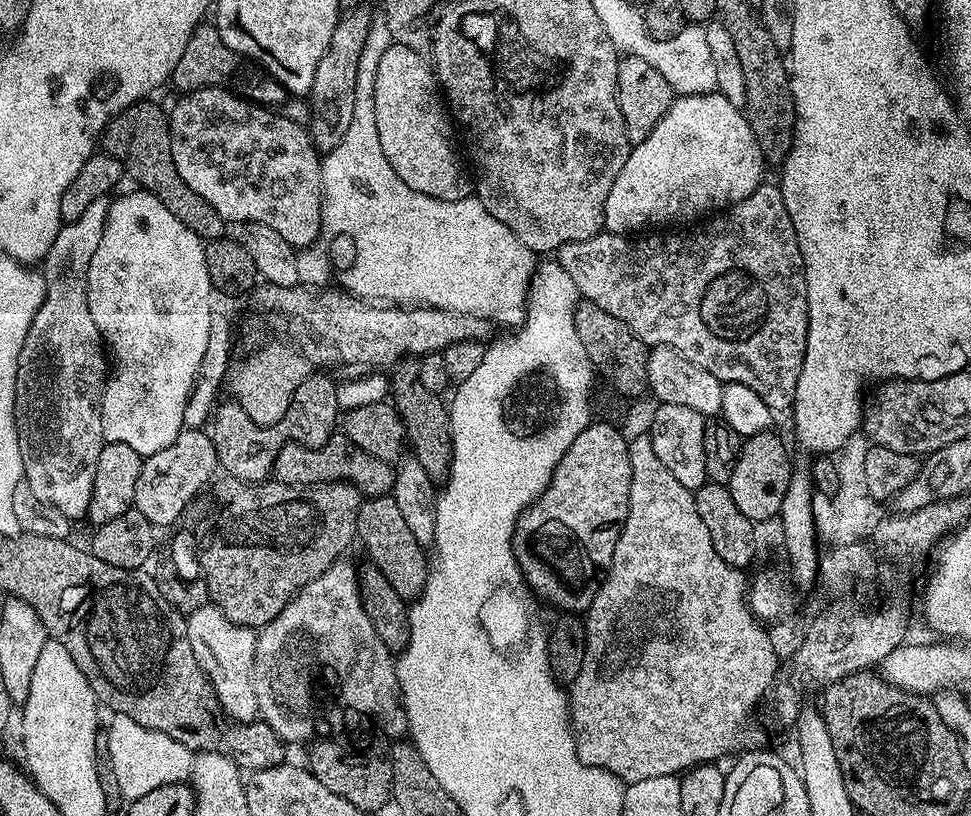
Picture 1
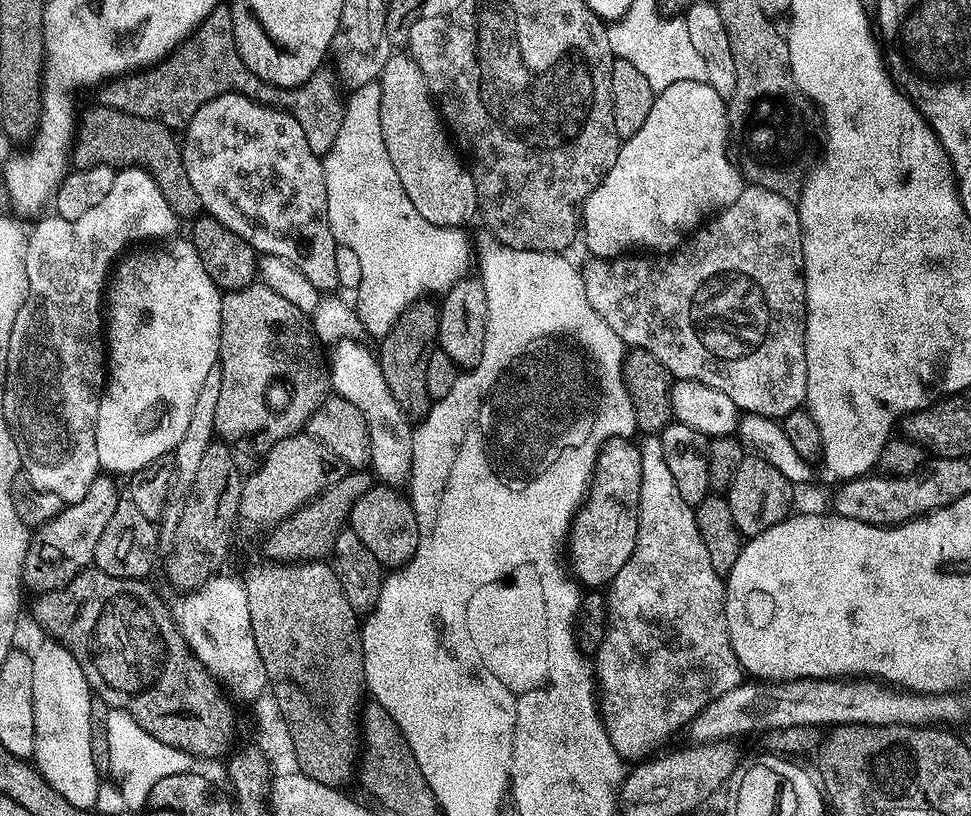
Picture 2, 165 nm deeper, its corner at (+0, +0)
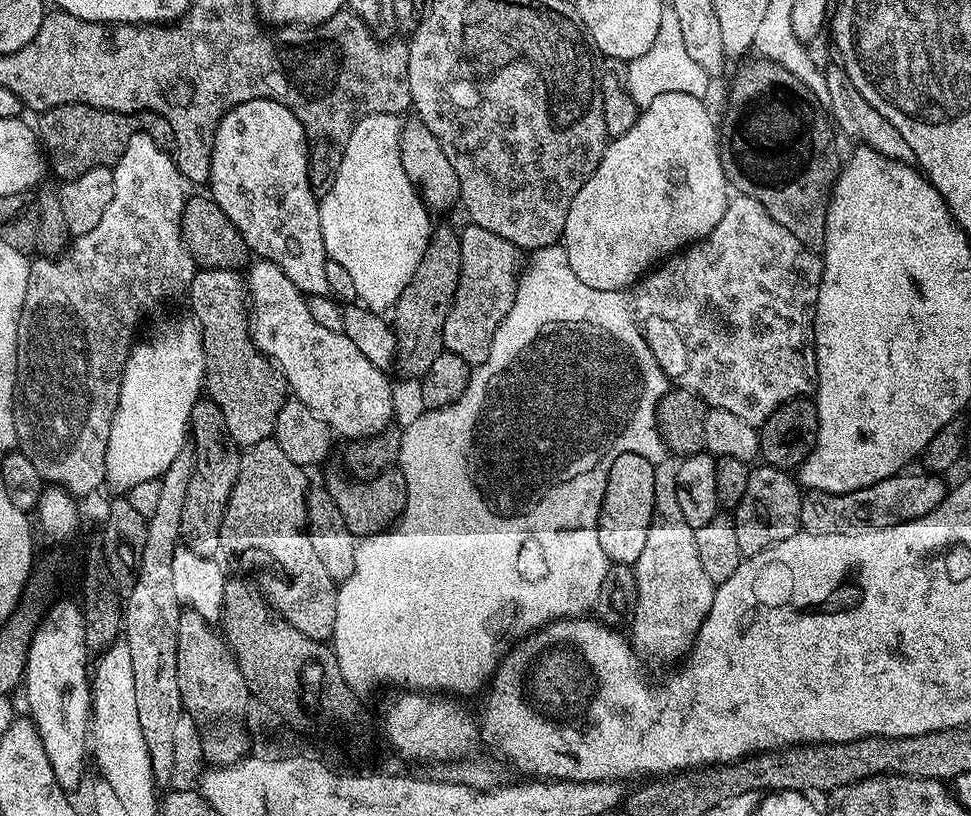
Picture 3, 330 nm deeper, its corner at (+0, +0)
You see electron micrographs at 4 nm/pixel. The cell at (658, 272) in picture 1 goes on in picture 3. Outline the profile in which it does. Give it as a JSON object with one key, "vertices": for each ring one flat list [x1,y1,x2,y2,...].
{"vertices":[[736,194,729,199,726,214,722,214,722,222,718,222,718,226,714,226,714,230,710,230,706,238,667,257,635,285,630,296,630,307,642,338,646,338,646,346,650,346,650,354,658,358,658,366,662,366,675,387,685,388,695,396,702,397,705,405,730,410,730,414,738,414,742,422,759,426,766,422,766,418,770,418,770,414,774,414,774,410,778,410,778,406,791,400,811,397,815,393,816,303,823,269,823,259,813,249,802,246,802,242,798,242,798,238,794,238,790,230,778,226,778,222,774,222,774,218,770,218,770,214,766,214,766,210,758,202,754,202,754,198]]}

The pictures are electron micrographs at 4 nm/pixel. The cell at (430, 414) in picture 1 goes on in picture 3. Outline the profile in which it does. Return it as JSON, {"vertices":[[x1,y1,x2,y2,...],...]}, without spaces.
{"vertices":[[444,224,433,227,432,236,428,240,426,250,422,254,422,262,418,262,418,270,410,278,410,282,396,299,394,313,394,331,396,333,395,371,400,371,406,379,419,381,421,376,430,370,434,358,445,351,444,323,446,314,450,314,450,306,454,294,458,290,460,277,460,233,454,227]]}

